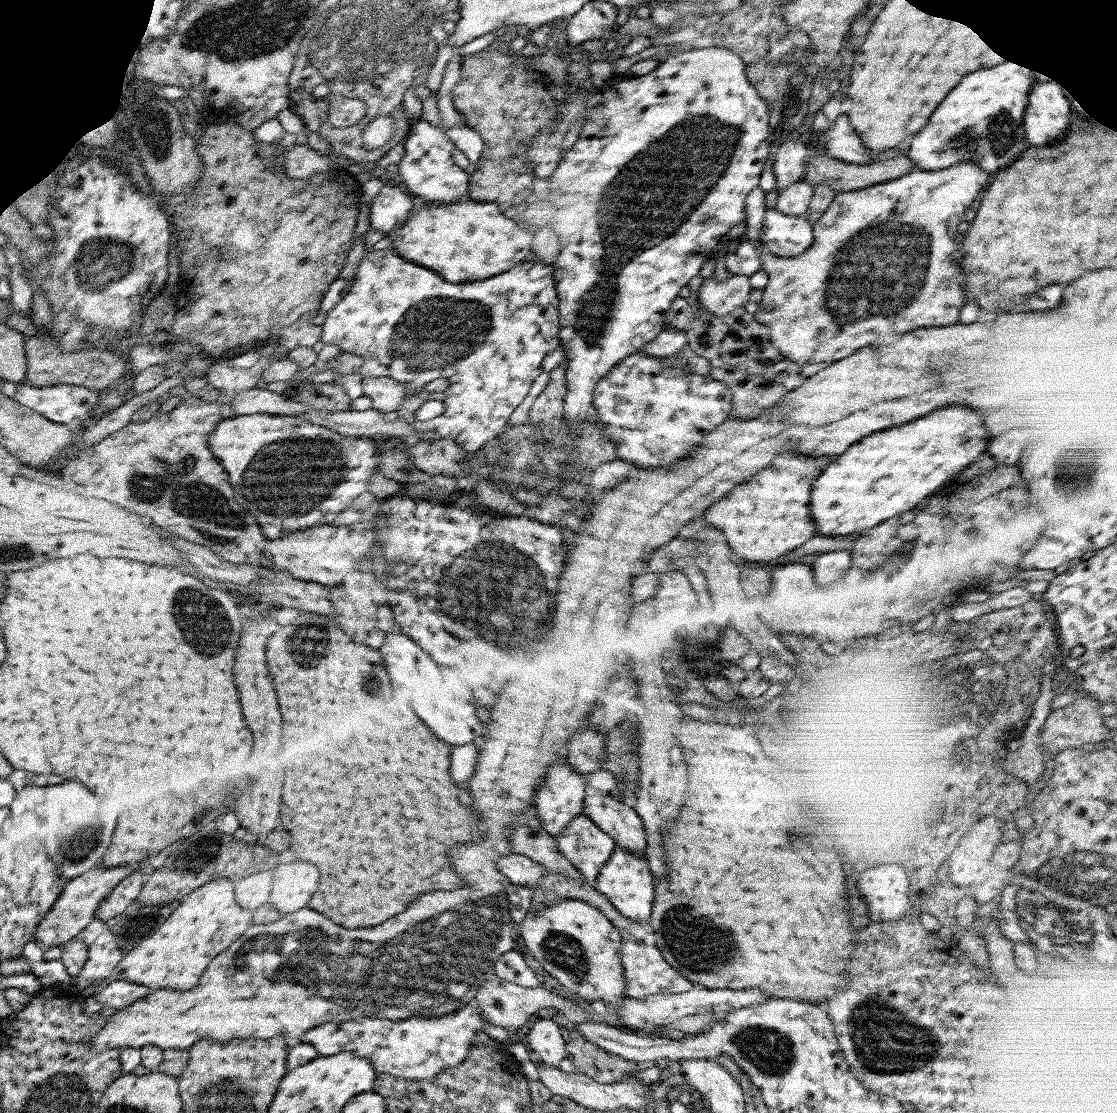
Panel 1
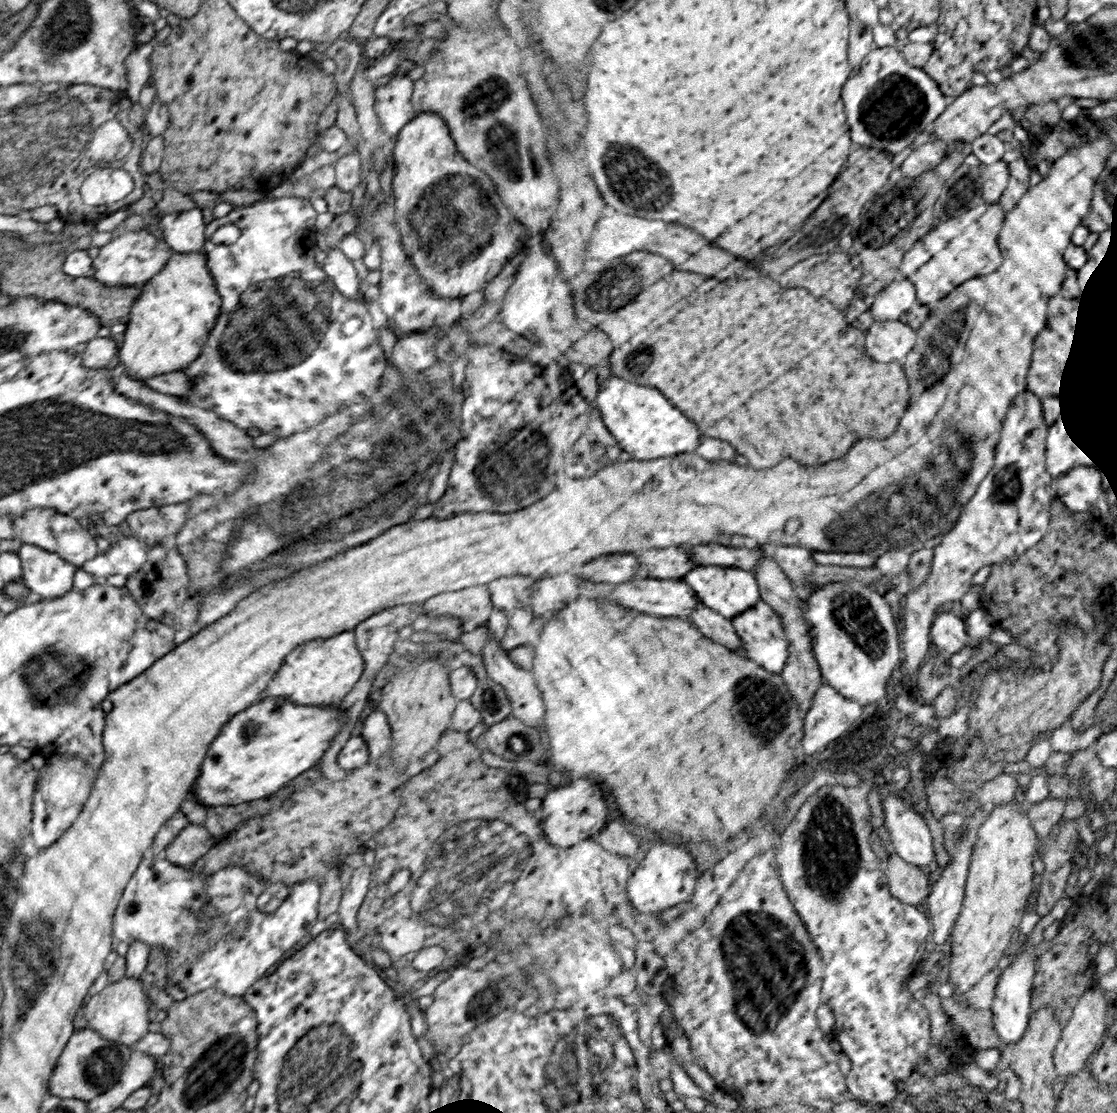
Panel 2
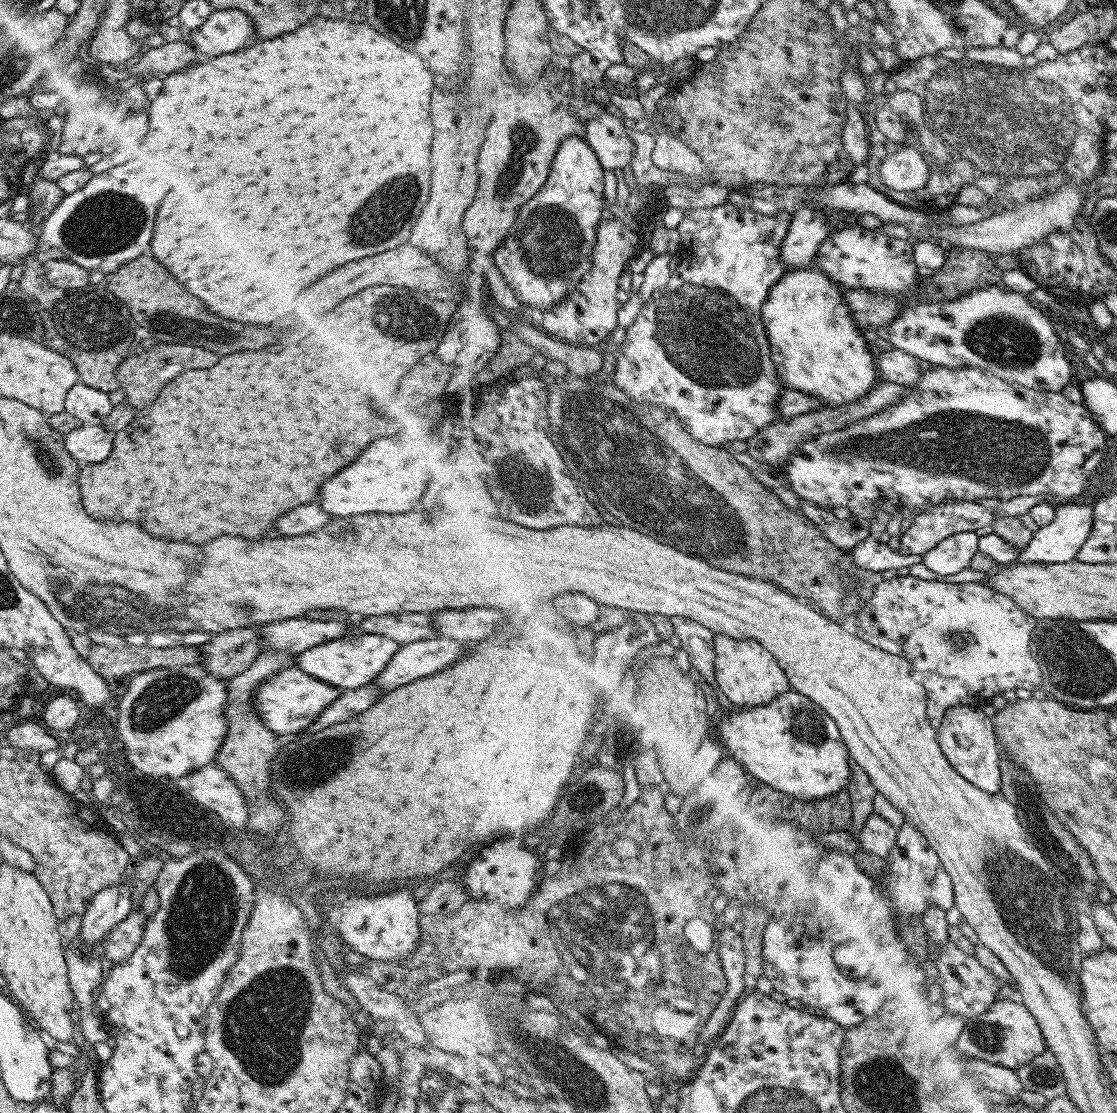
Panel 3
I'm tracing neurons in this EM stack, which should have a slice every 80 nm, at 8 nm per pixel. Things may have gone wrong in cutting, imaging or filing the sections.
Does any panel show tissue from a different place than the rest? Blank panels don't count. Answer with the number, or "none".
none

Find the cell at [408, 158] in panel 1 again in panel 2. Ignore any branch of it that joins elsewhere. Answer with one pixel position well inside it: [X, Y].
[129, 258]

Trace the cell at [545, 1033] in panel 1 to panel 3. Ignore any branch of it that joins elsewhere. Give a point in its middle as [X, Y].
[60, 714]

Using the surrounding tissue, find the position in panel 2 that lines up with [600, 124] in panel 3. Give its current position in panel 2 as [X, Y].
[399, 93]

